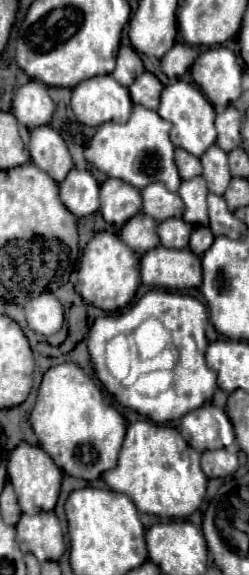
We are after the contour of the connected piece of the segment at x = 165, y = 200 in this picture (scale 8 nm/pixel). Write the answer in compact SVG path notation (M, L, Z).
M152 182L142 190L142 212L150 218L156 218L156 222L162 222L166 218L182 218L184 202L182 198L168 190L162 182Z

